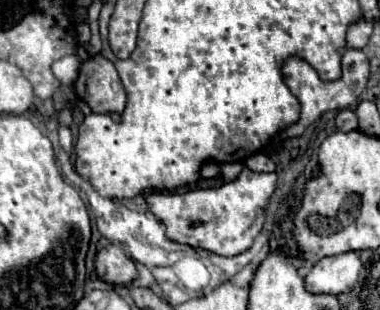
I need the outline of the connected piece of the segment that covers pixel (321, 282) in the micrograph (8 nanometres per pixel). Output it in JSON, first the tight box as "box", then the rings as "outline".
{"box":[305,252,361,294],"outline":[[[345,252],[319,260],[305,276],[305,288],[313,294],[341,294],[355,286],[361,270],[357,252]]]}

